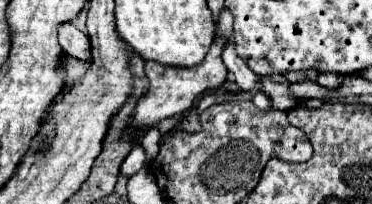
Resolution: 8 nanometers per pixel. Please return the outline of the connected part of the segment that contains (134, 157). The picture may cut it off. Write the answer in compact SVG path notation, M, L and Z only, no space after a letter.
M137 143L137 145L133 145L131 153L125 157L125 161L123 161L123 165L121 165L121 175L131 177L131 175L135 175L141 167L145 167L145 149L143 149L141 143Z

